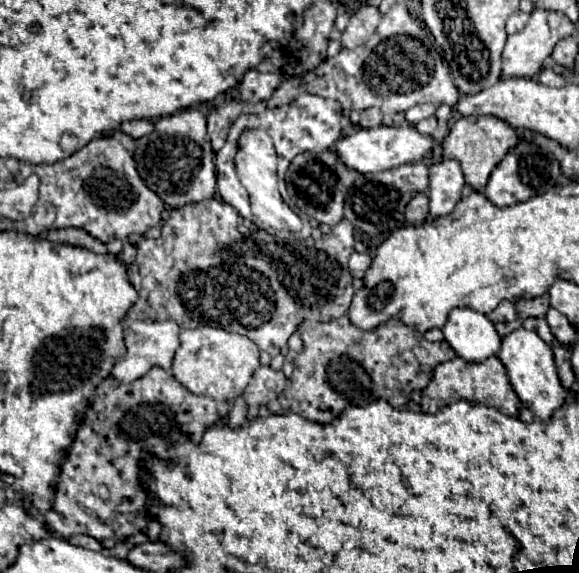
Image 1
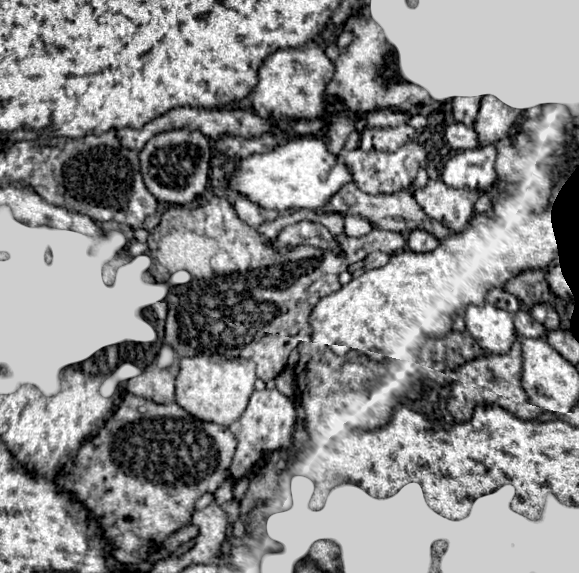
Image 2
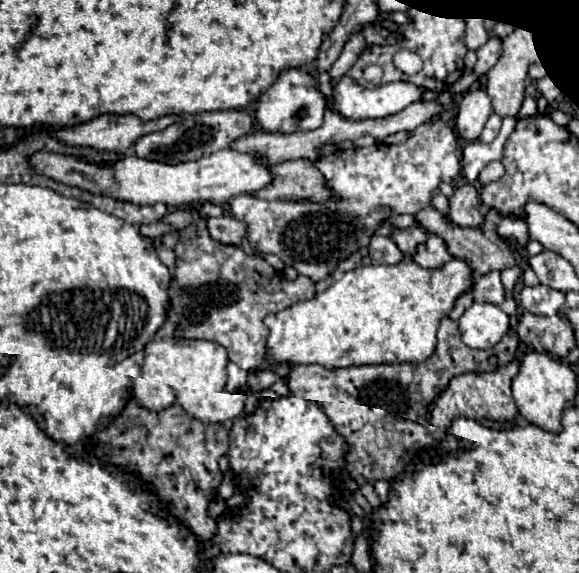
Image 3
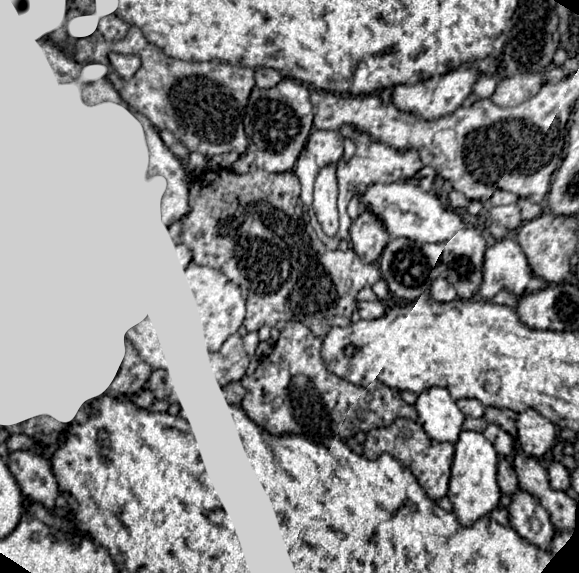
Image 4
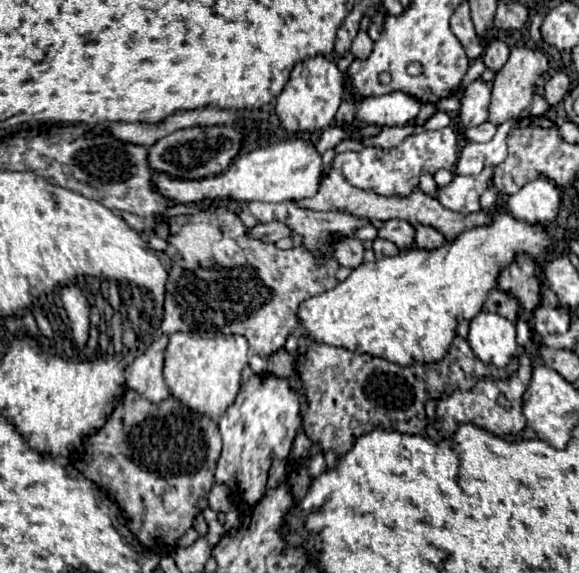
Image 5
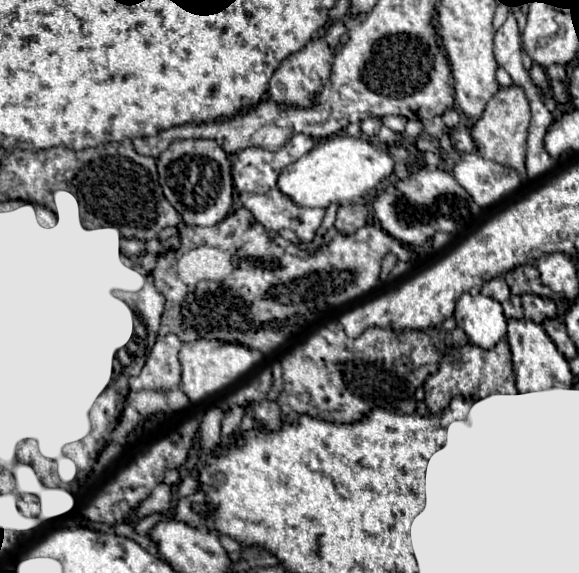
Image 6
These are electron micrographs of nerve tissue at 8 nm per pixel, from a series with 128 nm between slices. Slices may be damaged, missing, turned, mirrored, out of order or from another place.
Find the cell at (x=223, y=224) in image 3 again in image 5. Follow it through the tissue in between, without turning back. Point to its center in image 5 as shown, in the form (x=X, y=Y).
(x=270, y=233)

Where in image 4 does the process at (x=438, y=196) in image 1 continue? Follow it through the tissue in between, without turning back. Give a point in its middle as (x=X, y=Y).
(x=504, y=266)

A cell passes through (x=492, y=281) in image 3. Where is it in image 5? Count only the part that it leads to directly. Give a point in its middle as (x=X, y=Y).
(x=500, y=303)

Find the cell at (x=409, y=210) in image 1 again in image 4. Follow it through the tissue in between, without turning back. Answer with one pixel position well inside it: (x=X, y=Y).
(x=441, y=290)

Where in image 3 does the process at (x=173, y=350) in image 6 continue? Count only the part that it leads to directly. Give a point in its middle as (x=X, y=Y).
(x=151, y=387)

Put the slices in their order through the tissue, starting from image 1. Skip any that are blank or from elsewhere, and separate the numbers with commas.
1, 4, 6, 2, 5, 3

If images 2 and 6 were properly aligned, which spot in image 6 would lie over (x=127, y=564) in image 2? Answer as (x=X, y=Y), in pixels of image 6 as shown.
(x=115, y=525)

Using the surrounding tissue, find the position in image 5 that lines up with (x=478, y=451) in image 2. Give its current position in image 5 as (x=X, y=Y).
(x=455, y=462)

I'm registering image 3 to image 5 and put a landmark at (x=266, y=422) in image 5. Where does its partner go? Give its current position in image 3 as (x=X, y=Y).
(x=281, y=428)

